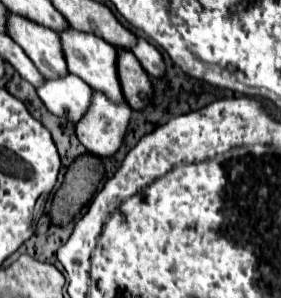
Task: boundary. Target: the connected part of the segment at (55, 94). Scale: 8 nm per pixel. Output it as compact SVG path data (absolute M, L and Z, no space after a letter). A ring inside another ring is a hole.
M74 74L60 80L46 80L44 86L38 88L38 96L54 116L66 118L74 124L82 120L92 102L90 86Z

